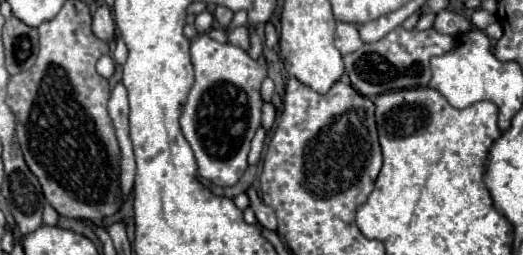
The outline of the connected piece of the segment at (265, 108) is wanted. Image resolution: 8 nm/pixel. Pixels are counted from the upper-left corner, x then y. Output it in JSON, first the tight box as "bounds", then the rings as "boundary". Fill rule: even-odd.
{"bounds":[262,103,276,132],"boundary":[[[263,103],[262,106],[262,125],[269,132],[276,119],[276,108],[272,103]]]}

